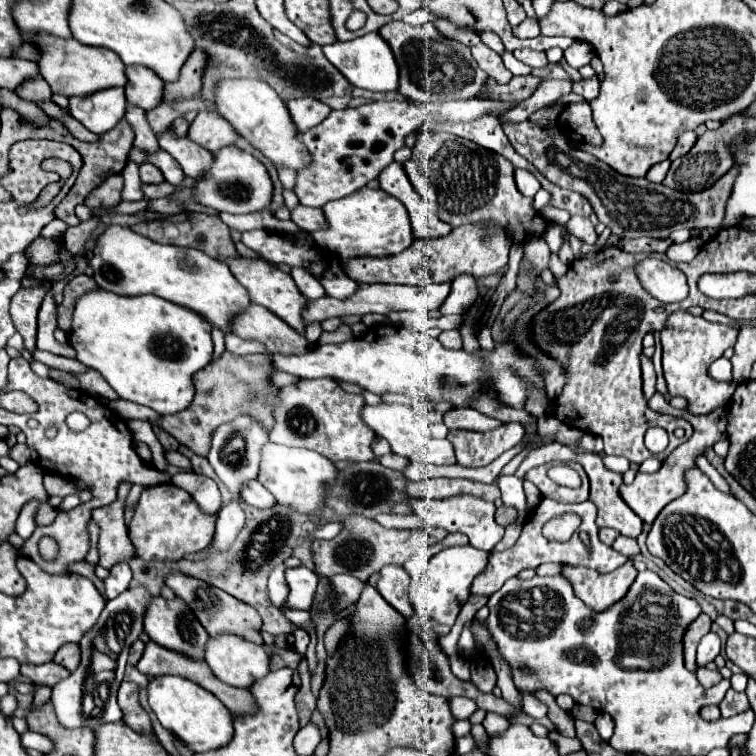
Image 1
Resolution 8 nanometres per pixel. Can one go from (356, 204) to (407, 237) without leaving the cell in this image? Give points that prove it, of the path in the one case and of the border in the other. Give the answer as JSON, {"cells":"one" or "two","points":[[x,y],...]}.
{"cells":"one","points":[[365,209],[396,222]]}

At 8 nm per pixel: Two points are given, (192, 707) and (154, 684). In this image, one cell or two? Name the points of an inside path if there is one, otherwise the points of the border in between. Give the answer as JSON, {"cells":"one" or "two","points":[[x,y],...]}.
{"cells":"one","points":[[158,693]]}

